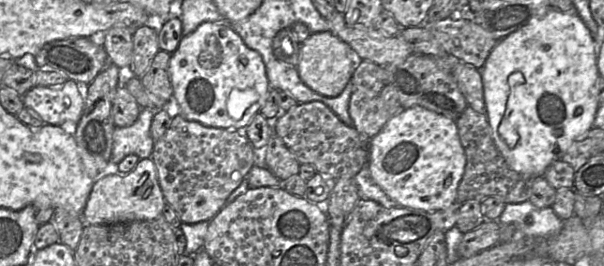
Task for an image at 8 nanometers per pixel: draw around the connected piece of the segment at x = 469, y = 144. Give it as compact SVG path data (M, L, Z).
M468 105L456 120L456 125L466 156L464 174L457 189L457 203L463 204L469 200L481 202L487 197L498 197L505 204L527 201L532 179L508 166L492 139L486 114L479 113Z

